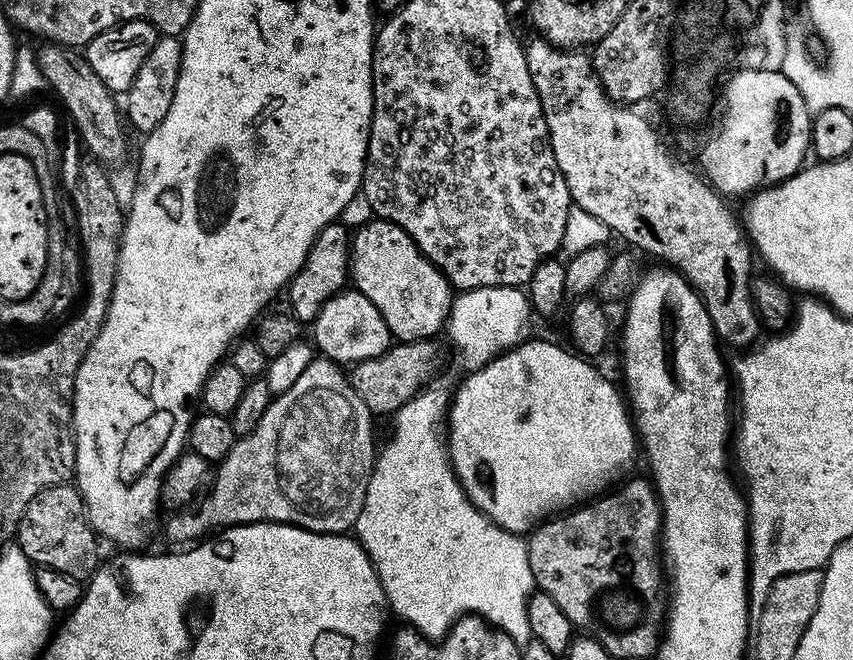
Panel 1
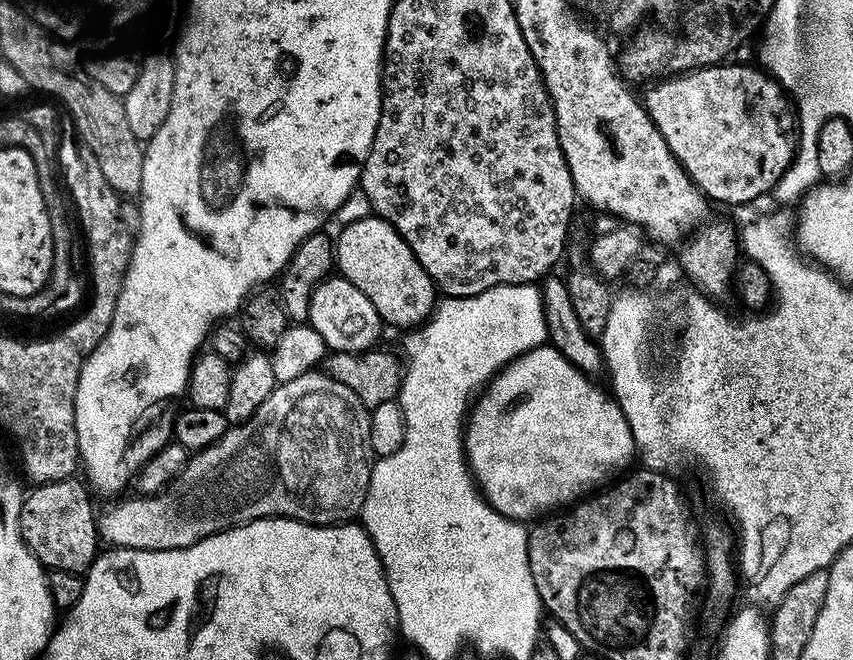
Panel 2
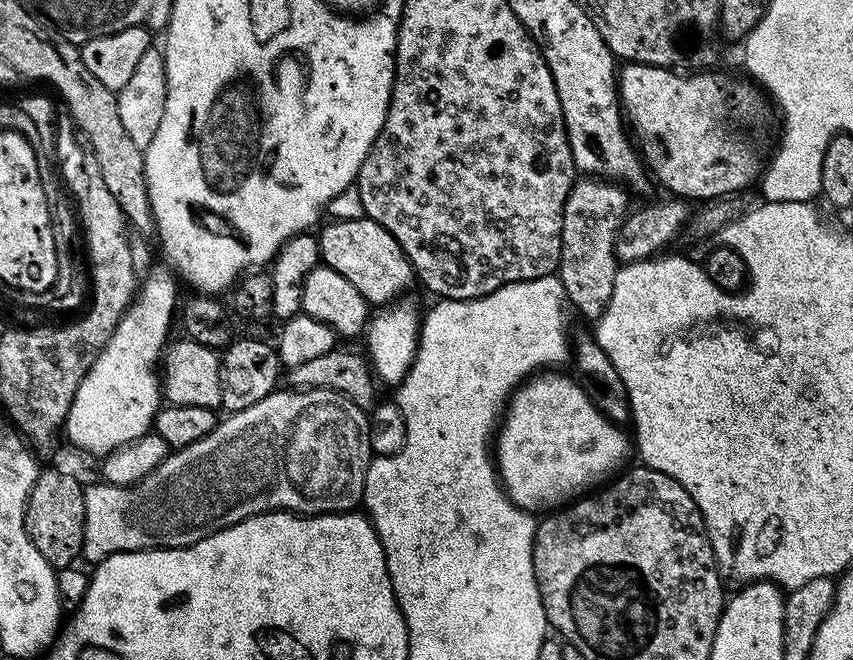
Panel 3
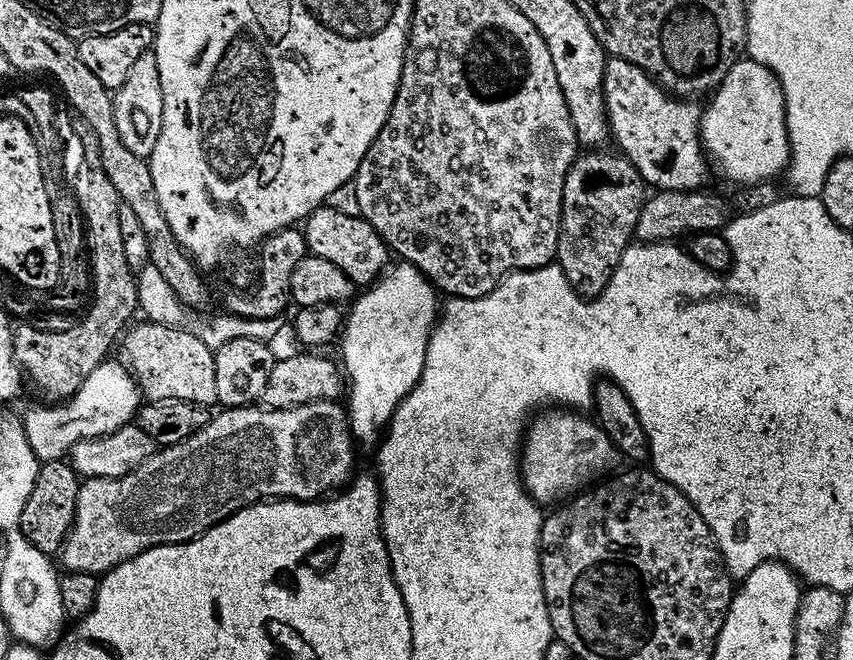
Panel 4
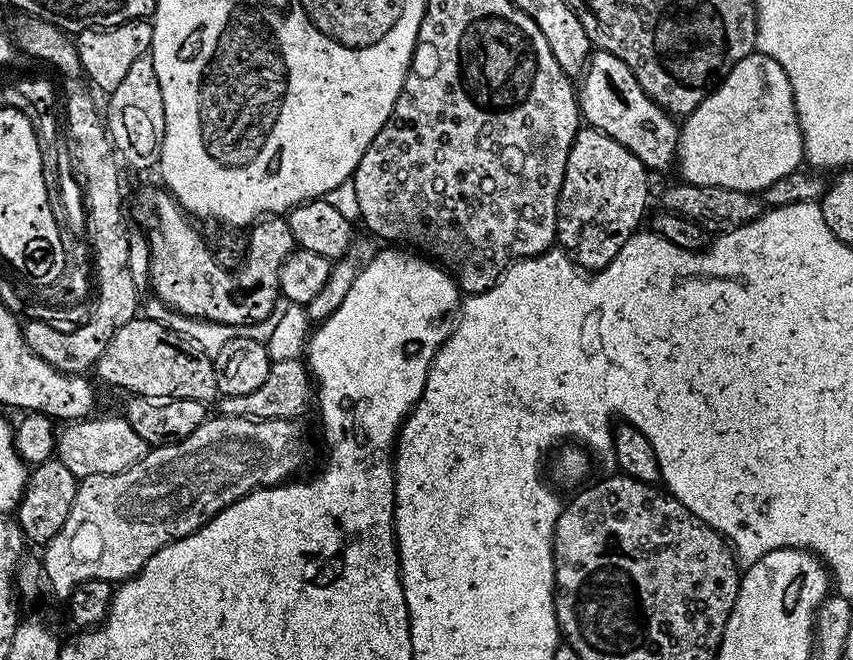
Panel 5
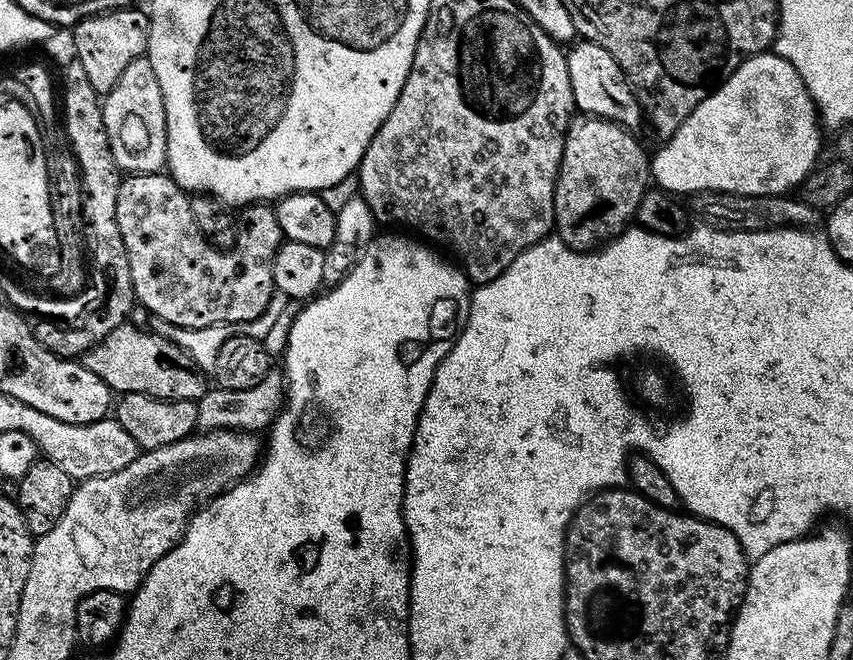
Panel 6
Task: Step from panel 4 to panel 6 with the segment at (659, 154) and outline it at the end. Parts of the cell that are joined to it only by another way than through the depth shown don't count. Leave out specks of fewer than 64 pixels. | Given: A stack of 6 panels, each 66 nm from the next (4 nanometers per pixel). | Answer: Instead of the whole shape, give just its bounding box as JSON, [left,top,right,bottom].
[566,39,642,130]

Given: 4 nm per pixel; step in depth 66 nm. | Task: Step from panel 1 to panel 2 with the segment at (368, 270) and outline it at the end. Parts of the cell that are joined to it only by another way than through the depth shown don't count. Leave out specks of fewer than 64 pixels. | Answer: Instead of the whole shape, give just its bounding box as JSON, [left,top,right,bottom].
[334,214,438,330]

